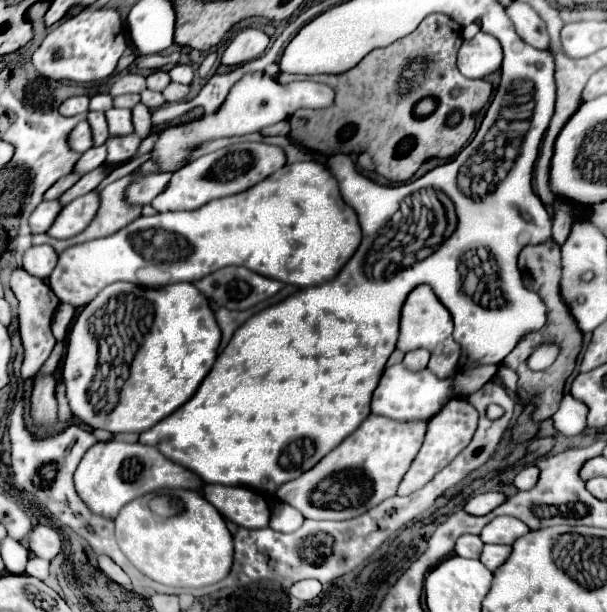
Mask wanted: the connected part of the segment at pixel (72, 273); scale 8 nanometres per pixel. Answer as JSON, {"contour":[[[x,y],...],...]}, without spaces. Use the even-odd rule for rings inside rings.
{"contour":[[[294,162],[286,164],[270,178],[258,182],[258,186],[246,190],[246,194],[218,198],[192,212],[164,212],[154,214],[152,218],[138,218],[118,234],[72,246],[60,254],[58,264],[48,280],[60,302],[68,302],[74,308],[86,306],[102,288],[112,282],[126,280],[138,284],[138,270],[142,268],[158,268],[170,276],[170,282],[194,282],[224,266],[244,266],[266,278],[304,288],[332,280],[352,258],[360,238],[362,234],[356,212],[344,204],[338,192],[338,184],[328,168],[320,162]],[[174,242],[184,242],[184,248],[162,246]]]}

